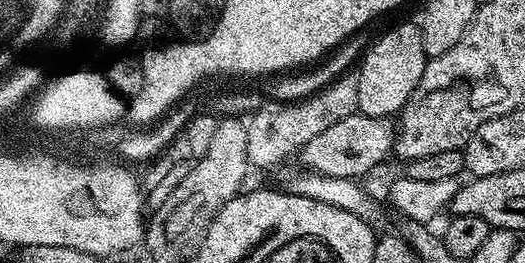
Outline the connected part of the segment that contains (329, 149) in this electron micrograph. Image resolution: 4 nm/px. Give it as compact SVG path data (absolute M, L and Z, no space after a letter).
M356 112L345 116L345 120L337 120L337 124L325 128L325 132L320 132L313 140L309 140L309 144L305 144L297 158L314 174L359 180L362 179L362 174L377 169L387 157L392 157L396 137L397 126L391 118L374 118Z

